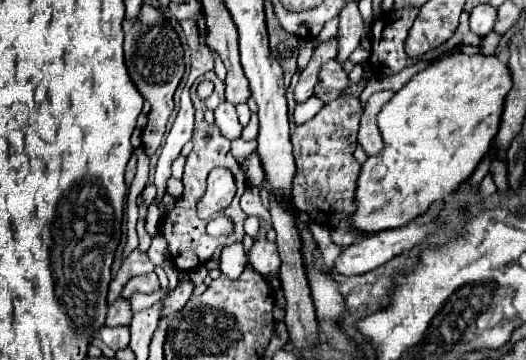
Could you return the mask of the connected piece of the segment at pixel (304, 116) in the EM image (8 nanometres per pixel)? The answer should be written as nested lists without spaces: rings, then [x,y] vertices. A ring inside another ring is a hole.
[[[311,96],[311,98],[309,98],[307,102],[303,102],[303,104],[297,104],[297,106],[295,106],[295,112],[293,112],[295,124],[303,124],[303,122],[311,120],[321,108],[323,108],[323,102],[321,102],[319,98],[315,98],[315,96]]]

